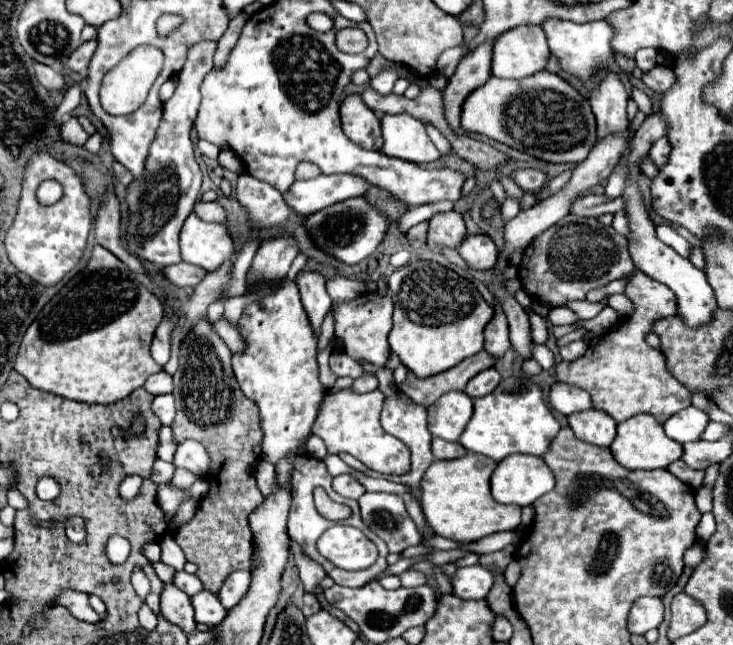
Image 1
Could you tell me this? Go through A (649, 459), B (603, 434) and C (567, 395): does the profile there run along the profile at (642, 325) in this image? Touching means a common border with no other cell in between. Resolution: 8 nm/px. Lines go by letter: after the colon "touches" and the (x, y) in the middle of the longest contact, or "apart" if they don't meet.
A: touches (644, 413)
B: touches (606, 413)
C: touches (579, 387)

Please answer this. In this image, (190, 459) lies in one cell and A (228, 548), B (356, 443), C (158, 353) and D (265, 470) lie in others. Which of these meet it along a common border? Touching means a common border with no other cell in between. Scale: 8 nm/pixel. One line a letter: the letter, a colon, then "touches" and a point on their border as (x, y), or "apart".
A: touches (206, 451)
B: apart
C: apart
D: apart

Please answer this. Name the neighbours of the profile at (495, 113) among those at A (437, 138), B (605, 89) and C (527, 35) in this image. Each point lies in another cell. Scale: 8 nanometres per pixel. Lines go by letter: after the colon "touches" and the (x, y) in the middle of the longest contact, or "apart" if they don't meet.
A: apart
B: touches (594, 118)
C: touches (517, 78)

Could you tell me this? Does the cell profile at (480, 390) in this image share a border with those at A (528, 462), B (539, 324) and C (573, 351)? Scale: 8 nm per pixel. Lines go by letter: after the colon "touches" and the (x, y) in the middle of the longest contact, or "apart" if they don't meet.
A: apart
B: apart
C: apart

